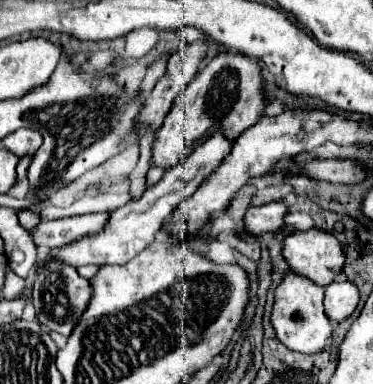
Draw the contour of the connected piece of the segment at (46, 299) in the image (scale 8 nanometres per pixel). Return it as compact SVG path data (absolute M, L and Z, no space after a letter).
M54 262L54 264L44 264L38 268L36 272L36 280L34 280L34 290L32 290L32 304L36 308L36 316L38 322L50 330L50 332L58 332L64 336L70 336L72 328L76 326L76 322L80 320L82 312L86 310L86 304L92 296L90 290L90 282L86 278L82 278L76 268Z

